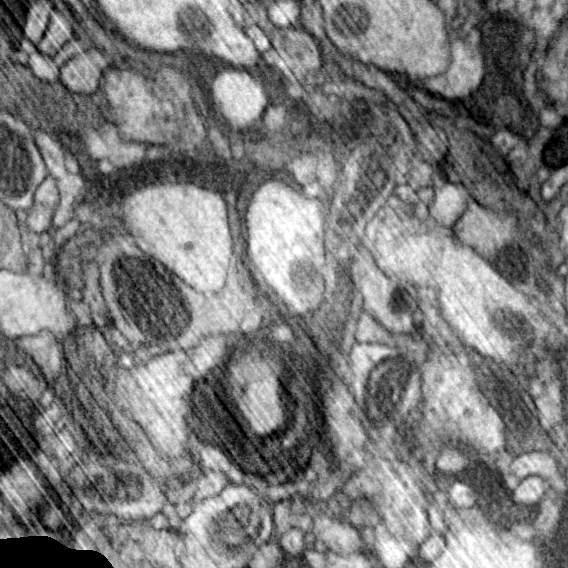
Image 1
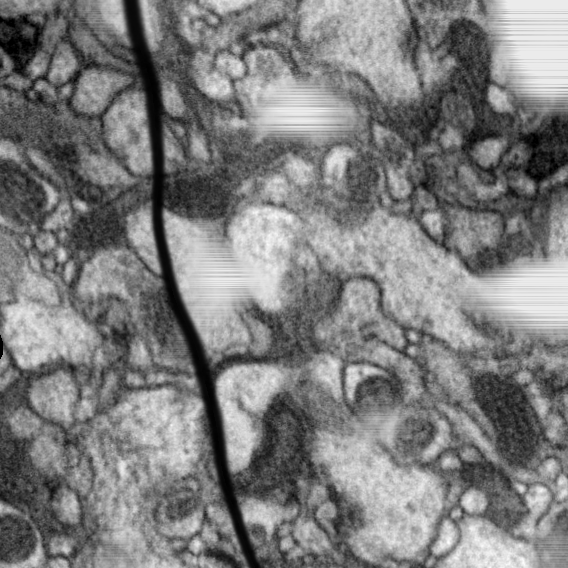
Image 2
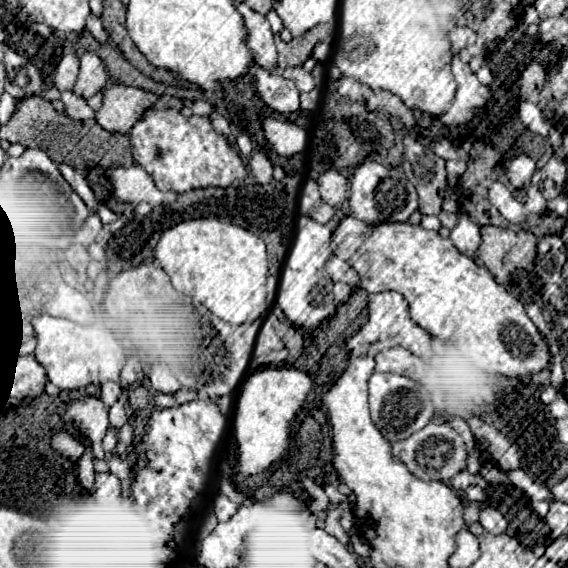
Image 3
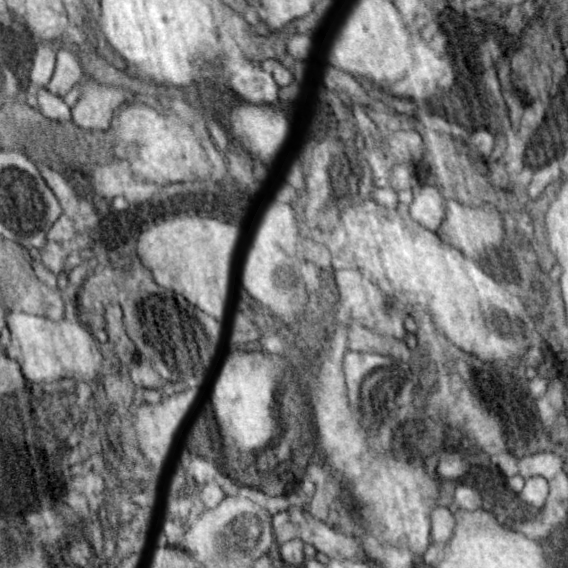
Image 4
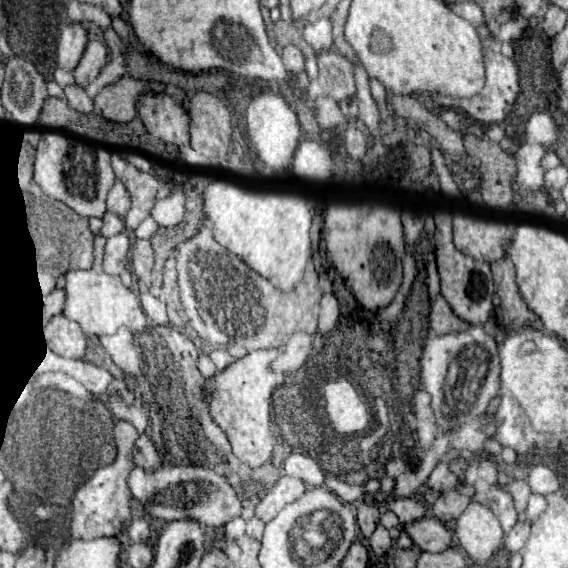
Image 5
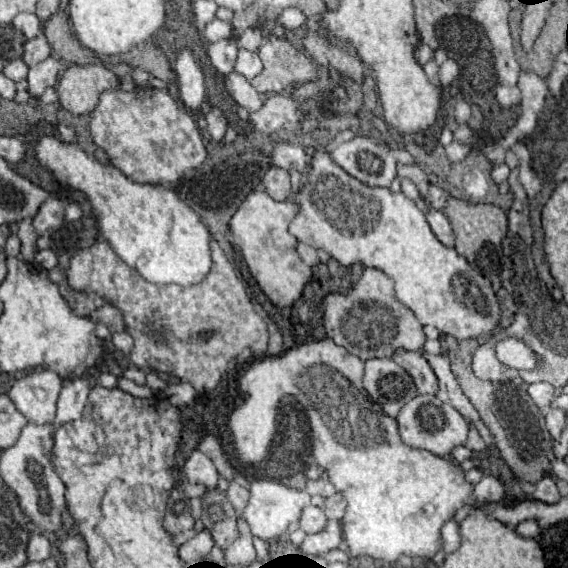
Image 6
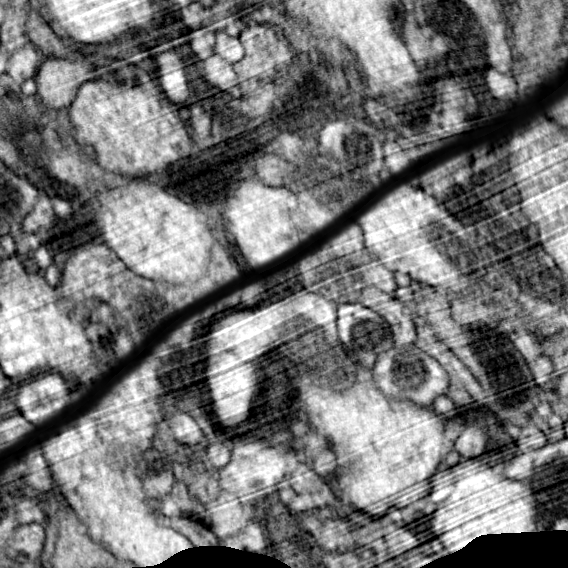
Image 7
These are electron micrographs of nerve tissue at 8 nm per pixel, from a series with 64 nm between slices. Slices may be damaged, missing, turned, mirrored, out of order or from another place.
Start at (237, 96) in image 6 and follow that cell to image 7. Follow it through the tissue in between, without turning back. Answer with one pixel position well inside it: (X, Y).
(219, 72)

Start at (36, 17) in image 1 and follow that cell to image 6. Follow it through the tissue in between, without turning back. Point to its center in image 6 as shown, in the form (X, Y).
(17, 71)

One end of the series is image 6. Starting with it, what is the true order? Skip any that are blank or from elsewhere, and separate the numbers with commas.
6, 7, 2, 3, 4, 1, 5

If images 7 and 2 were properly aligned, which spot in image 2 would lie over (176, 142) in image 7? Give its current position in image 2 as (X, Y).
(172, 156)

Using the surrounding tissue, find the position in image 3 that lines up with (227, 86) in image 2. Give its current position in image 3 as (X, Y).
(295, 100)

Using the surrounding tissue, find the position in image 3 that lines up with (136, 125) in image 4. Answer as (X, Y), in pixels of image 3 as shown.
(162, 130)

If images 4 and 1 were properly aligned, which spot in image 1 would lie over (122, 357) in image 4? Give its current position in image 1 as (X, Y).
(96, 318)

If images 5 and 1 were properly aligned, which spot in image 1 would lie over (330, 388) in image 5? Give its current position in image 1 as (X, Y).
(252, 386)

